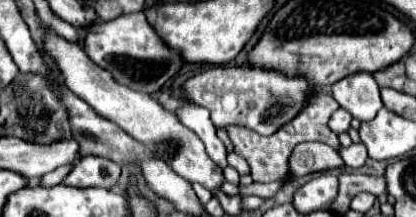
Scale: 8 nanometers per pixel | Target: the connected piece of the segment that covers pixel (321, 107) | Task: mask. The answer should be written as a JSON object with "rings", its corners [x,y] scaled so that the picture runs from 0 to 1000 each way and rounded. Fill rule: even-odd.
{"rings":[[[755,429],[740,456],[736,493],[726,502],[726,530],[716,530],[707,558],[688,567],[673,604],[663,604],[649,631],[620,631],[611,604],[591,604],[587,585],[553,585],[548,622],[553,622],[558,659],[563,659],[563,696],[596,742],[606,825],[615,843],[683,834],[692,816],[692,797],[697,797],[692,724],[697,724],[697,705],[707,696],[707,677],[716,659],[731,659],[731,650],[769,650],[769,659],[788,659],[803,687],[817,687],[813,622],[803,622],[803,604],[793,604],[793,585],[788,585],[788,548],[793,548],[793,530],[808,502],[813,502],[813,475],[788,429]]]}

